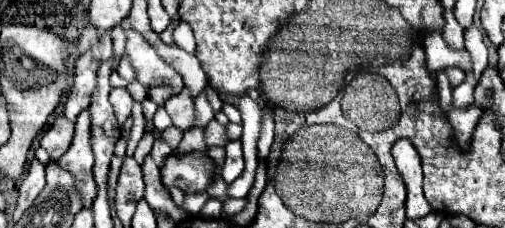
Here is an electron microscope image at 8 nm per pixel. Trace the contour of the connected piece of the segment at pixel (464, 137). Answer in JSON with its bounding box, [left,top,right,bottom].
[447,105,483,151]

